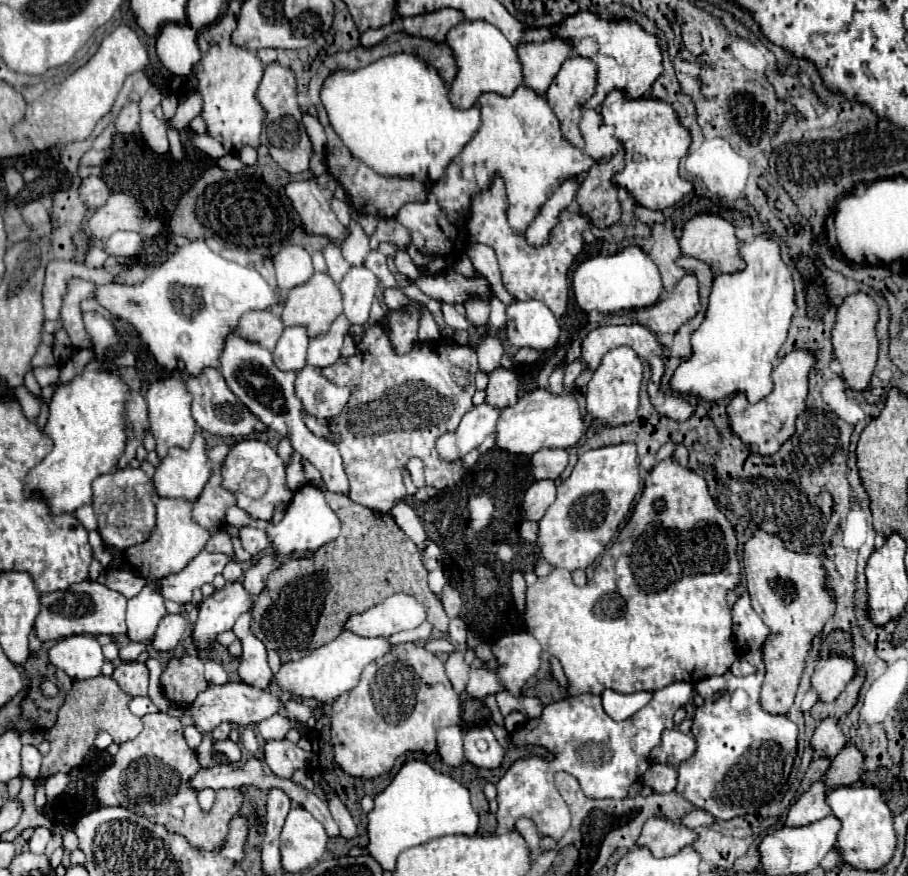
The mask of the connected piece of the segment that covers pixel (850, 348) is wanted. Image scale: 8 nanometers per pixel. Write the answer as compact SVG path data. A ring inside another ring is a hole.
M854 292L846 296L838 306L836 322L832 328L832 348L834 348L836 362L842 366L844 384L850 390L864 390L870 384L870 376L874 372L876 352L878 352L876 322L878 322L876 302L864 292Z

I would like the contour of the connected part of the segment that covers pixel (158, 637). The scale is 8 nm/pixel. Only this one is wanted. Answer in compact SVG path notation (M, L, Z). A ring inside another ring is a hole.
M166 614L154 636L152 636L152 646L156 652L168 652L172 648L176 648L176 644L180 642L180 638L184 636L186 632L186 618L182 614Z

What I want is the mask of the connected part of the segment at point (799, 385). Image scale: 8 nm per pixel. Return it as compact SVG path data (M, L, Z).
M792 350L786 354L780 364L772 372L774 390L760 400L758 404L750 404L744 394L736 394L726 406L726 414L730 420L730 430L738 436L752 452L760 456L772 456L778 448L794 434L794 422L798 414L804 410L804 400L808 394L808 372L816 364L814 356L804 350Z

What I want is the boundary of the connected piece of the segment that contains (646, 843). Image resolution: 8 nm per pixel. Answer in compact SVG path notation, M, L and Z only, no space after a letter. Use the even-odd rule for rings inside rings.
M650 818L638 840L636 846L638 848L650 848L652 856L674 856L678 854L684 846L692 844L696 840L696 834L686 828L686 826L674 826L672 822L666 822L662 818Z

